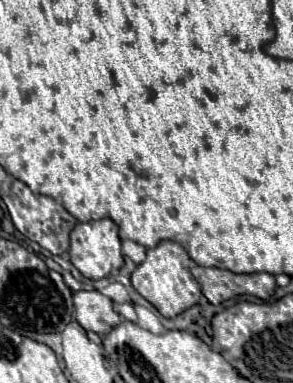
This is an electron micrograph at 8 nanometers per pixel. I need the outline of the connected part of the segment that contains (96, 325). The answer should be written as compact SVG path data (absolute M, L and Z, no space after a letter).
M79 291L73 299L75 319L85 331L93 331L105 337L113 327L117 327L123 321L119 313L115 313L111 299L107 299L99 291Z

